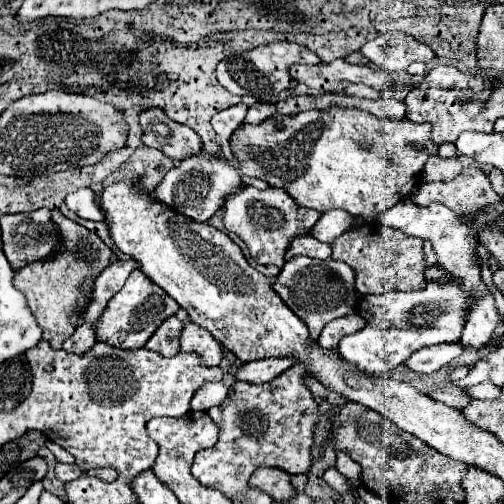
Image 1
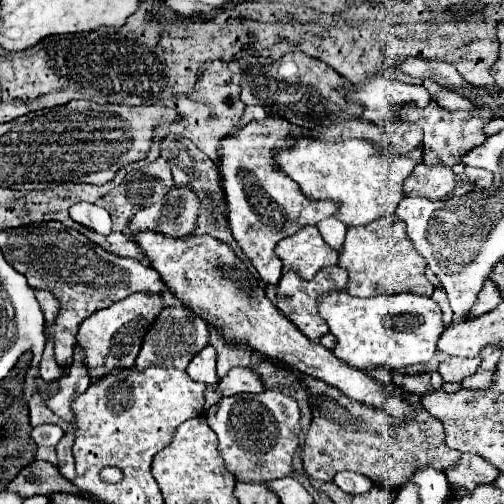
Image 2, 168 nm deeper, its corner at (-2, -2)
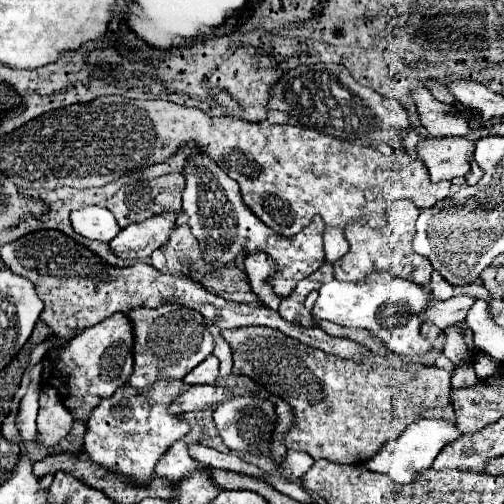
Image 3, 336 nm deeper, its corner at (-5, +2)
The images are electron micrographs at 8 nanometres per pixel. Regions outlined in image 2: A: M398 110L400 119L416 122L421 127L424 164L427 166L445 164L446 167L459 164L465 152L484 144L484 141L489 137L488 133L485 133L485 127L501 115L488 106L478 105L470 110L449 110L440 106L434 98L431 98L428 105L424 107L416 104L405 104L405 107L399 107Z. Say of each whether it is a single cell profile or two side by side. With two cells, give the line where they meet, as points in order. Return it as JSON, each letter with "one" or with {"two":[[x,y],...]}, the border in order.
{"A":"one"}

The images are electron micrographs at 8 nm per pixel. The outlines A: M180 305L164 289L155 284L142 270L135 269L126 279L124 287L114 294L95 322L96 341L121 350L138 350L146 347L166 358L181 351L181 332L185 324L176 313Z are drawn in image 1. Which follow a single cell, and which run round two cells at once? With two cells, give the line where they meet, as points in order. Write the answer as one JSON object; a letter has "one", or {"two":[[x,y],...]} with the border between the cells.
{"A":{"two":[[175,315],[170,315],[151,334],[145,342],[145,346]]}}

